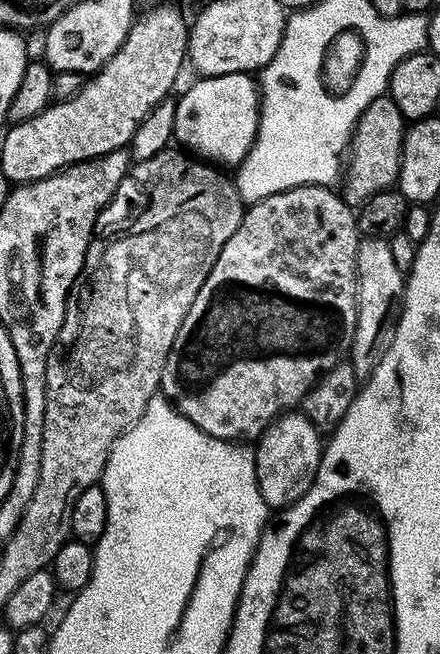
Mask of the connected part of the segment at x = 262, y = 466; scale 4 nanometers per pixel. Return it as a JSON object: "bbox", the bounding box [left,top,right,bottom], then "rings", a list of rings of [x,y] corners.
{"bbox":[254,410,322,510],"rings":[[[289,410],[276,417],[260,439],[255,441],[254,451],[258,490],[269,509],[283,510],[298,502],[298,498],[310,490],[320,465],[322,433],[305,418],[303,411]]]}

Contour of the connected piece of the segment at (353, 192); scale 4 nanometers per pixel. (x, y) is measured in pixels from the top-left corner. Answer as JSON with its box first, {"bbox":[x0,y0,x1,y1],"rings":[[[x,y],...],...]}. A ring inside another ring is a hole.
{"bbox":[342,94,406,210],"rings":[[[385,94],[374,98],[360,116],[352,132],[350,151],[346,156],[346,167],[342,172],[342,195],[353,210],[359,209],[374,194],[389,191],[400,179],[400,163],[404,149],[406,121],[402,110]]]}

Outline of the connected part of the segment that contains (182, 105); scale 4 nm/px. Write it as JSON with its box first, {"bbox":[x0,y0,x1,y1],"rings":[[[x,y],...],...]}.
{"bbox":[174,72,260,166],"rings":[[[239,72],[238,74],[222,74],[221,76],[205,76],[197,79],[197,84],[192,84],[185,90],[176,100],[176,113],[174,114],[174,140],[181,149],[187,150],[193,157],[199,158],[204,162],[211,162],[216,166],[225,166],[224,164],[232,164],[231,166],[239,166],[246,158],[246,154],[252,148],[252,143],[256,141],[256,131],[260,125],[260,93],[258,84],[249,73]]]}

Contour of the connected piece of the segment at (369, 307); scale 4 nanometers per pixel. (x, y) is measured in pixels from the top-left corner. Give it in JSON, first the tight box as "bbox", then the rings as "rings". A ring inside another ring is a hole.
{"bbox":[350,236,405,377],"rings":[[[379,236],[361,239],[356,259],[356,325],[350,353],[350,363],[357,377],[371,376],[391,341],[397,322],[394,309],[404,295],[405,279],[405,273],[400,272],[394,262],[387,239]]]}

